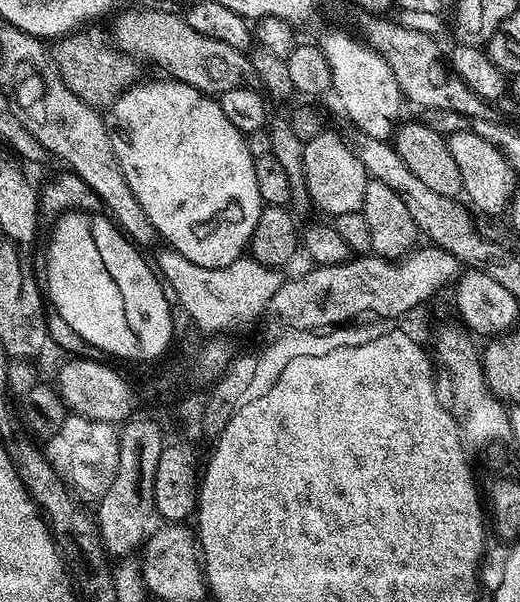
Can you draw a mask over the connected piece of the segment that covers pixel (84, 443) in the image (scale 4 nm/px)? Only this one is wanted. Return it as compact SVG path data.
M69 414L56 434L46 441L45 453L54 470L72 491L99 498L110 486L118 469L118 438L119 432L114 425Z

